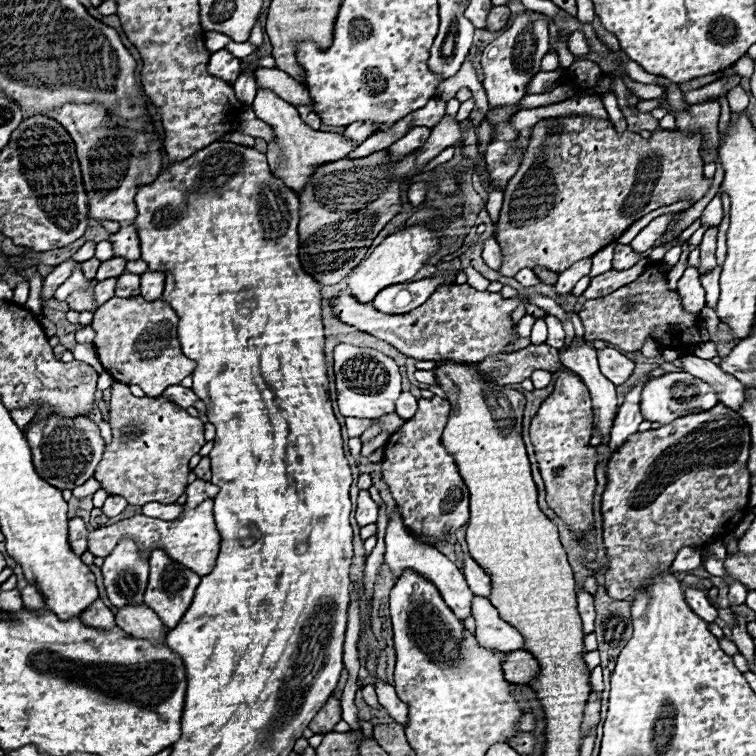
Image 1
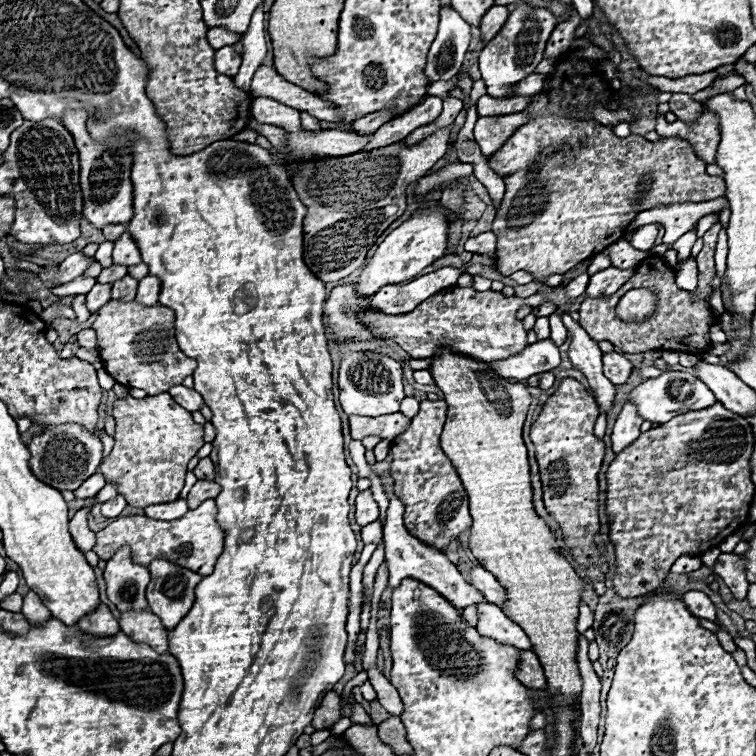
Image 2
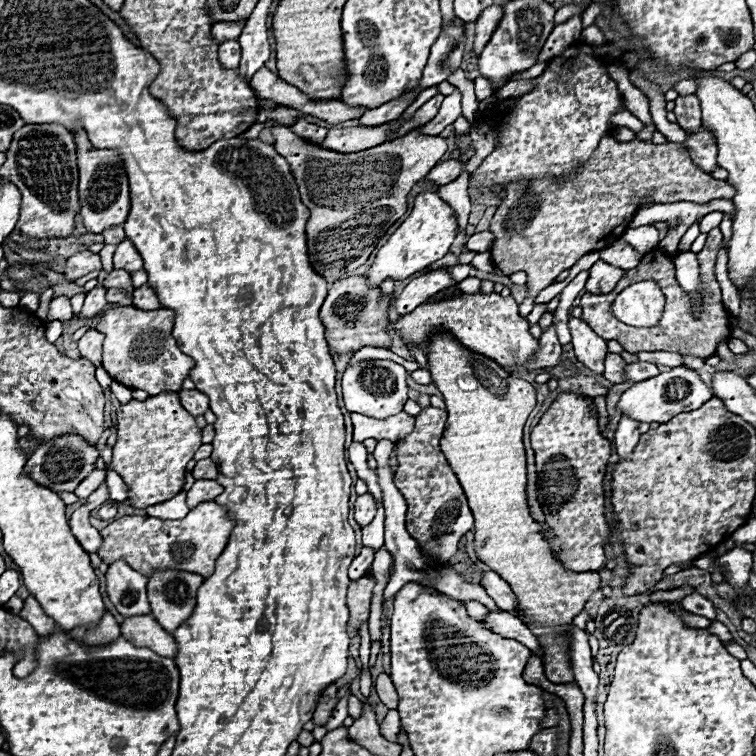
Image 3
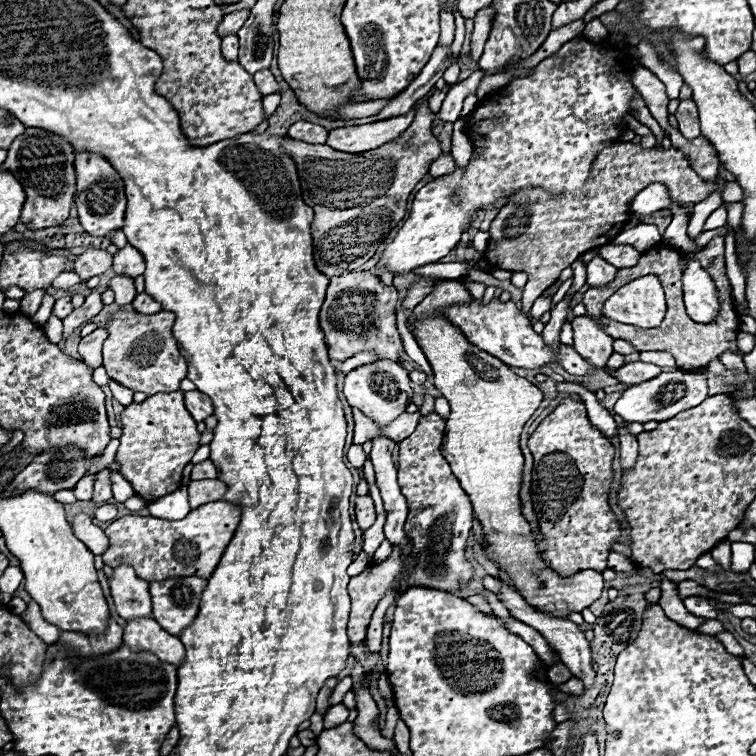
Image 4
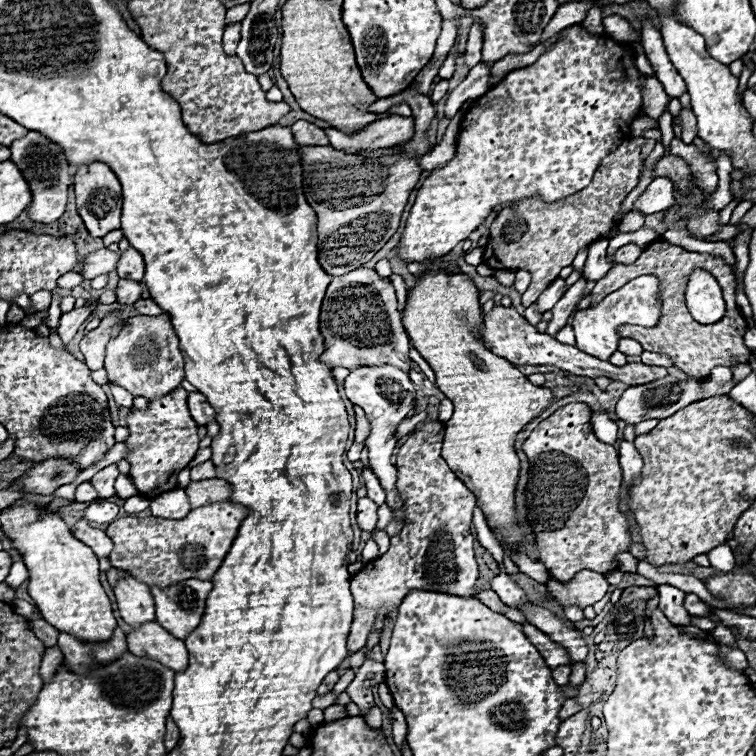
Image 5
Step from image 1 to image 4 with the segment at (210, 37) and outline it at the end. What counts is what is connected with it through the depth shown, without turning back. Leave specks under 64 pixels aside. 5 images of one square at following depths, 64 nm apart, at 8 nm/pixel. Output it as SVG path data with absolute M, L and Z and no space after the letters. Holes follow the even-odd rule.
M240 10L234 14L228 14L222 18L222 24L218 26L218 36L224 38L228 34L236 34L240 26L244 26L244 20L248 20L248 10Z

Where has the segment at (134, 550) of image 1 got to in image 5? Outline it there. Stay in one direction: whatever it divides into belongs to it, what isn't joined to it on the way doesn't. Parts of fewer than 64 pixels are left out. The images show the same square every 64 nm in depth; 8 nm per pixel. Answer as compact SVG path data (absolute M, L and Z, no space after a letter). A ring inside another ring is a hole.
M126 572L126 576L118 578L114 594L124 622L128 622L130 626L154 622L154 600L148 584L138 582L132 574Z

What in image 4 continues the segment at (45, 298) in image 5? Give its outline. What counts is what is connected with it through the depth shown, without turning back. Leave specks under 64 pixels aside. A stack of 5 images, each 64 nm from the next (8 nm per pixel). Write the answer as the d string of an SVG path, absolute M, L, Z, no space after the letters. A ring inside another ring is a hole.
M36 290L36 292L26 292L24 298L20 300L20 312L26 314L26 316L32 316L38 308L40 308L40 302L44 298L44 290Z

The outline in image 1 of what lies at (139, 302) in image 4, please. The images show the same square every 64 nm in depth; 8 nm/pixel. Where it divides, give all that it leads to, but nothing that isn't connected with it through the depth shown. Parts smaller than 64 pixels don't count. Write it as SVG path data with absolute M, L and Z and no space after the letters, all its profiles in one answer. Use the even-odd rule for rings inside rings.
M146 270L146 272L142 274L140 294L142 294L146 300L156 300L156 298L160 298L162 292L164 292L164 282L166 282L164 272L160 272L160 270Z

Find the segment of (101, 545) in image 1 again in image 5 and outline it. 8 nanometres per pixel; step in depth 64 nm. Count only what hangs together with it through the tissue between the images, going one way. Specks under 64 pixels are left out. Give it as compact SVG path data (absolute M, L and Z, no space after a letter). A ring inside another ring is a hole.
M214 502L192 510L182 520L166 520L156 516L118 518L106 530L114 542L114 550L110 552L108 560L114 568L130 572L136 580L160 588L186 578L210 580L228 554L246 514L248 508L242 504Z

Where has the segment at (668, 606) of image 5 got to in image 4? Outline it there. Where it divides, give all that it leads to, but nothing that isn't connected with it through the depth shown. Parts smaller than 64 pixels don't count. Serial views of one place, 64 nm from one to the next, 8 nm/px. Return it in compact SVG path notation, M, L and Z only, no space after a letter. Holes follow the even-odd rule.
M662 580L662 598L660 598L660 606L664 608L664 612L666 612L666 616L670 618L670 620L674 620L674 622L678 622L680 626L684 626L684 628L690 628L690 630L696 630L700 624L704 624L704 620L702 618L696 618L694 614L690 614L686 608L684 608L684 604L682 604L682 600L678 598L678 594L676 594L676 586L670 582L670 580Z

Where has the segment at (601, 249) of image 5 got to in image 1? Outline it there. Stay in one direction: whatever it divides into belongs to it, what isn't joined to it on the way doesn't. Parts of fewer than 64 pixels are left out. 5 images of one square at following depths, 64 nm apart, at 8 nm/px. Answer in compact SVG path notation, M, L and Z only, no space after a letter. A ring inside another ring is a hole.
M642 258L638 264L634 264L628 270L608 270L600 276L594 276L590 286L584 290L584 298L590 300L594 296L606 296L608 292L614 292L616 288L622 288L624 284L630 284L632 280L636 280L636 276L640 276L640 272L644 272L644 268L648 266L648 258Z

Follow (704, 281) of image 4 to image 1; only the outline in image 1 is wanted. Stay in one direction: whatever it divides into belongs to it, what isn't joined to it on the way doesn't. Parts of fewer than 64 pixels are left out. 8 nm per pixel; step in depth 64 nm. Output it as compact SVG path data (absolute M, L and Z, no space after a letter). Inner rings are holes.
M687 267L680 282L677 284L677 291L680 300L684 302L682 308L686 312L699 313L705 306L705 290L700 282L700 274L697 268Z

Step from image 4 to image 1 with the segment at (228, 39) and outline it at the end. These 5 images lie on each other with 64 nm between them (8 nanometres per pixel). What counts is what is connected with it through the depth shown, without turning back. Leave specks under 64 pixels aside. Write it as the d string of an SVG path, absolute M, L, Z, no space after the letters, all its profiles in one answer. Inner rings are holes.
M218 50L210 56L210 62L208 62L208 72L212 76L218 76L220 80L228 82L228 84L234 84L234 80L238 78L238 72L240 72L240 66L242 62L238 58L234 58L230 52L226 50Z

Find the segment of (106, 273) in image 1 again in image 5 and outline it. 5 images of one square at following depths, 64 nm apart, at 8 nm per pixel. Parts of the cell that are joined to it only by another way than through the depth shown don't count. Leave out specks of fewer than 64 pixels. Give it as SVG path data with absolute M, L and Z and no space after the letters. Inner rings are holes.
M128 278L118 280L116 288L116 302L118 304L134 304L140 298L140 284Z

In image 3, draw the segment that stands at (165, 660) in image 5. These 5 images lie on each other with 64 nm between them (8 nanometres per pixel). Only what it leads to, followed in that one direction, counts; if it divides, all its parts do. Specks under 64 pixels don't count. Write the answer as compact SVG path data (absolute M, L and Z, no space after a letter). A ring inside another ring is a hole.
M152 614L128 616L120 626L122 626L122 636L128 642L136 646L148 646L160 656L168 656L168 658L176 656L176 642L172 634L164 632L164 628L156 622Z

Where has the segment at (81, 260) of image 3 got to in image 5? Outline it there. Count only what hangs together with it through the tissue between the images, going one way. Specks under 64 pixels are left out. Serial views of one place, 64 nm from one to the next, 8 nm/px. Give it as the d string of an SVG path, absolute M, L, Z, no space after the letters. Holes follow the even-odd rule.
M108 248L90 252L88 256L84 256L84 260L80 264L80 274L84 280L92 280L100 274L108 274L108 272L116 270L118 258L120 258L120 252L110 252Z

